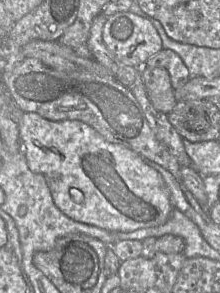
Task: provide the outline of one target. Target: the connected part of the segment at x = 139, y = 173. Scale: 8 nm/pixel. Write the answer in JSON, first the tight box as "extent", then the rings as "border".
{"extent":[18,112,174,232],"border":[[[24,112],[21,120],[18,123],[18,127],[22,150],[24,149],[29,169],[32,172],[41,174],[45,177],[54,203],[69,218],[106,230],[120,232],[132,232],[141,228],[156,227],[164,224],[169,218],[174,208],[170,199],[169,190],[166,187],[161,175],[153,167],[146,163],[138,153],[121,144],[108,142],[94,128],[78,120],[51,121],[43,118],[35,112]]]}

